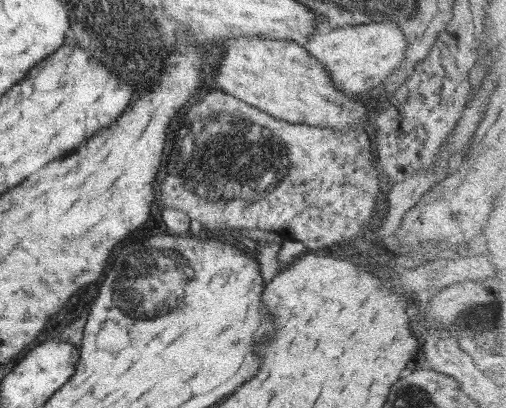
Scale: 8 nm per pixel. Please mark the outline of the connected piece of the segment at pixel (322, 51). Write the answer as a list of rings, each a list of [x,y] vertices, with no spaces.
[[[396,21],[344,26],[330,31],[318,31],[310,35],[306,50],[329,72],[334,86],[342,92],[367,95],[386,81],[392,72],[405,65],[408,37]]]

